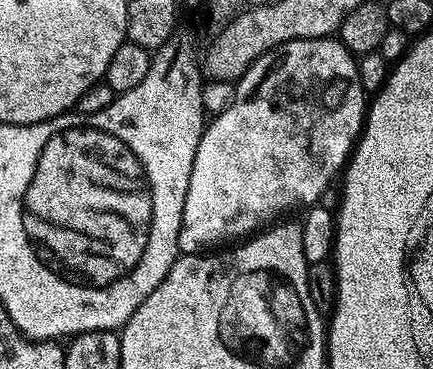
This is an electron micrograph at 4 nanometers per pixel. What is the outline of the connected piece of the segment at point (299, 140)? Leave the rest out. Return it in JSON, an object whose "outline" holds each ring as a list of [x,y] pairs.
{"outline":[[[330,36],[330,37],[318,37],[318,38],[317,38],[317,39],[297,39],[297,40],[296,40],[296,41],[290,41],[290,42],[289,42],[289,43],[281,43],[281,44],[280,44],[280,45],[278,45],[278,46],[277,46],[277,47],[273,47],[273,48],[272,48],[272,49],[270,49],[270,51],[269,51],[269,52],[267,52],[267,53],[266,53],[266,54],[265,54],[265,55],[261,55],[261,56],[260,56],[260,57],[258,57],[258,59],[257,59],[257,60],[255,60],[255,61],[254,61],[254,63],[253,63],[253,64],[252,64],[252,65],[250,65],[250,67],[249,67],[249,68],[247,68],[247,70],[246,70],[246,71],[245,71],[245,72],[244,72],[244,73],[243,73],[243,74],[242,74],[242,75],[240,75],[240,76],[239,76],[239,79],[238,79],[238,81],[236,81],[236,82],[234,82],[234,86],[235,86],[235,94],[234,94],[234,95],[233,95],[233,97],[232,97],[232,101],[231,101],[231,102],[230,102],[230,103],[229,103],[229,105],[228,105],[228,107],[227,107],[227,109],[225,109],[225,110],[223,110],[223,111],[221,111],[221,112],[220,112],[220,113],[217,113],[217,114],[214,114],[214,116],[212,116],[212,117],[211,117],[211,118],[210,118],[210,121],[209,121],[209,124],[208,124],[208,125],[207,125],[207,126],[206,126],[206,128],[204,128],[204,131],[203,131],[203,137],[202,137],[202,139],[201,139],[201,140],[200,140],[200,141],[199,141],[199,146],[198,146],[198,147],[197,147],[197,155],[196,155],[196,156],[195,156],[195,158],[194,158],[194,159],[193,159],[193,171],[192,171],[192,172],[191,172],[191,174],[190,174],[190,175],[189,175],[189,191],[188,191],[188,192],[187,192],[187,194],[186,194],[186,195],[185,195],[185,207],[184,207],[184,208],[183,208],[183,222],[182,222],[182,223],[181,223],[181,231],[180,231],[180,232],[179,232],[179,251],[180,251],[180,254],[183,254],[183,255],[186,255],[186,254],[188,254],[188,253],[203,253],[203,252],[204,252],[204,251],[207,251],[207,250],[210,250],[210,249],[211,249],[211,248],[212,248],[212,247],[219,247],[219,246],[222,246],[222,245],[219,245],[219,244],[221,244],[221,243],[222,243],[222,241],[231,241],[231,240],[232,240],[232,241],[231,241],[231,242],[234,242],[234,241],[235,241],[235,240],[236,240],[236,239],[243,239],[243,238],[246,238],[246,237],[247,237],[247,236],[248,236],[248,235],[251,235],[251,234],[254,234],[254,233],[255,233],[255,232],[256,232],[256,231],[259,231],[259,230],[262,230],[262,229],[263,229],[263,228],[264,228],[264,226],[266,226],[266,225],[267,225],[267,224],[268,224],[268,223],[271,223],[271,222],[274,222],[274,221],[275,221],[275,220],[276,220],[276,219],[279,219],[279,218],[275,218],[275,219],[274,219],[274,217],[279,217],[279,216],[281,216],[281,215],[282,215],[282,213],[287,213],[287,212],[289,212],[289,211],[290,211],[290,209],[299,209],[299,210],[298,210],[298,211],[303,211],[303,210],[306,210],[306,209],[307,209],[307,208],[308,208],[308,207],[310,207],[310,206],[312,206],[312,205],[314,205],[314,204],[316,204],[316,202],[318,202],[318,200],[319,200],[319,198],[320,198],[320,197],[322,197],[322,196],[323,196],[323,192],[324,192],[324,191],[325,191],[325,187],[329,187],[329,186],[330,186],[330,185],[331,185],[331,184],[332,184],[332,183],[333,183],[333,182],[334,182],[334,181],[335,181],[335,180],[336,180],[336,178],[338,178],[338,177],[339,177],[339,176],[340,176],[340,173],[341,173],[341,170],[342,170],[342,169],[343,169],[343,168],[344,168],[344,166],[346,166],[346,164],[347,164],[347,162],[348,162],[348,160],[349,160],[349,158],[350,158],[350,156],[351,156],[351,154],[352,154],[352,152],[353,152],[353,146],[354,146],[354,145],[355,145],[355,144],[356,144],[356,142],[358,142],[358,140],[359,140],[359,138],[360,138],[360,136],[361,136],[361,134],[362,134],[362,131],[363,131],[363,127],[364,127],[364,124],[365,124],[365,97],[364,97],[364,101],[363,101],[363,81],[362,81],[362,79],[361,79],[361,78],[359,78],[359,65],[358,65],[358,63],[357,63],[357,62],[355,62],[355,61],[358,61],[358,60],[357,60],[357,57],[356,57],[356,54],[354,54],[354,53],[350,53],[350,52],[348,52],[348,50],[347,50],[347,49],[346,49],[346,47],[345,47],[345,46],[344,46],[344,45],[343,45],[343,44],[341,44],[341,43],[340,43],[340,41],[339,41],[339,40],[338,40],[338,39],[336,39],[336,38],[335,38],[335,37],[334,37],[334,36]]]}

